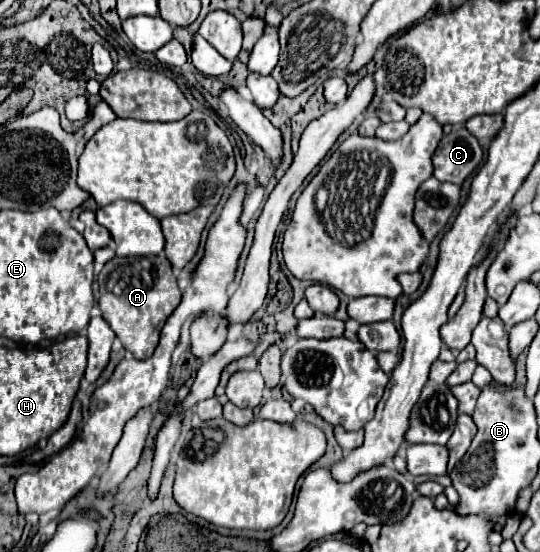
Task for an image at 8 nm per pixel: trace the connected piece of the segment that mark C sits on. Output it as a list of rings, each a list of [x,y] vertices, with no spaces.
[[[456,126],[438,144],[432,158],[434,176],[442,182],[462,184],[482,164],[482,158],[484,152],[478,140],[464,126]]]

